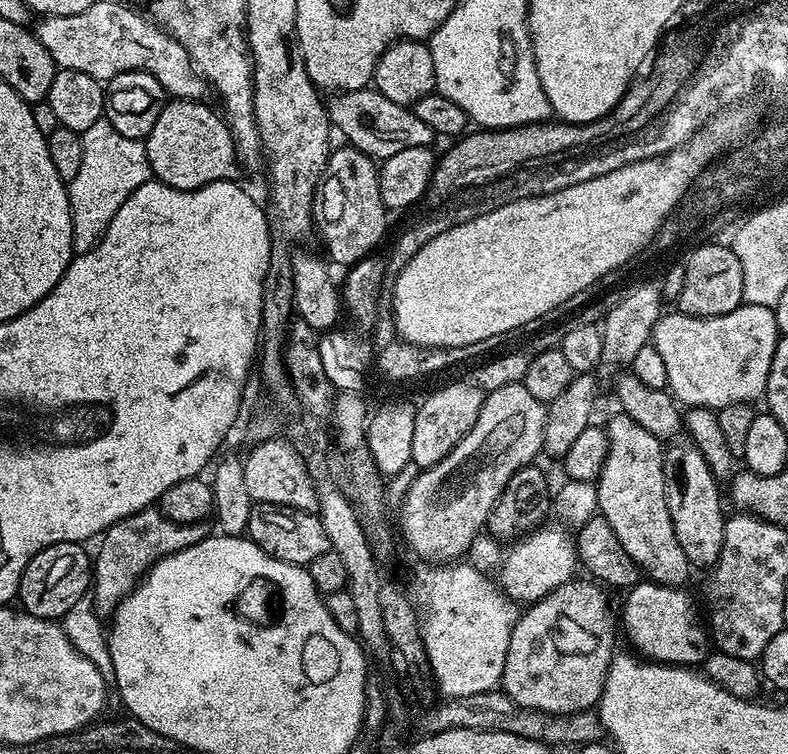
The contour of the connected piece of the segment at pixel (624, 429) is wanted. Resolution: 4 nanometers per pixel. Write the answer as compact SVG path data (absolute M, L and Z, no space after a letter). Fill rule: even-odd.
M616 414L606 424L608 453L594 483L598 490L599 515L610 522L610 530L618 534L622 550L634 558L641 573L653 584L683 585L690 573L686 554L678 546L674 522L670 522L670 506L666 506L664 481L665 445L650 430L642 430L634 418Z

